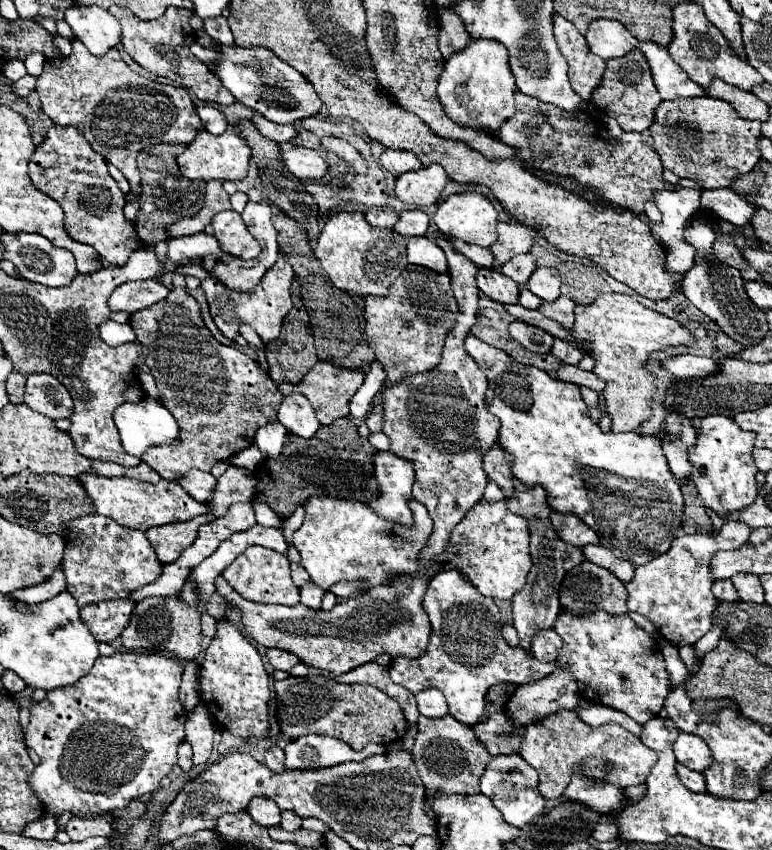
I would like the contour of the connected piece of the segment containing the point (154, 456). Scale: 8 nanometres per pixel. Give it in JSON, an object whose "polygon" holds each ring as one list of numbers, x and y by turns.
{"polygon":[[173,273,175,287,167,299,131,315,131,327,143,347,145,365,155,377,159,401,179,425,177,441,161,449,149,447,141,461,169,481,177,481,177,475,189,469,211,471,219,455,235,455,249,447,257,429,277,419,277,407,283,401,277,385,253,359,213,339,201,321,197,301,185,293,183,281,185,275]]}

